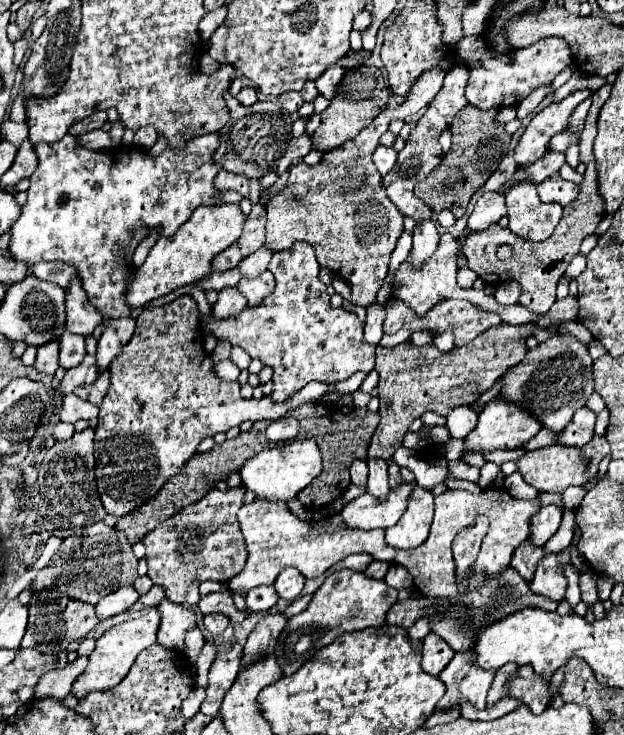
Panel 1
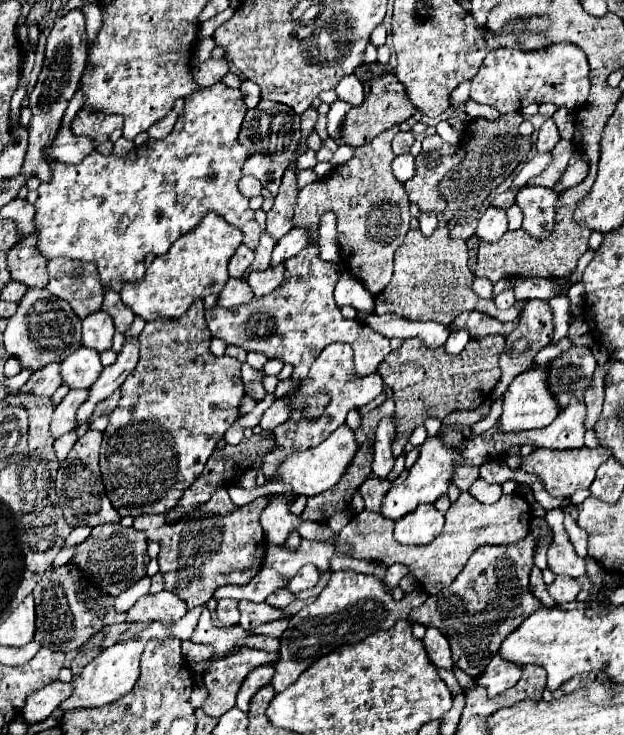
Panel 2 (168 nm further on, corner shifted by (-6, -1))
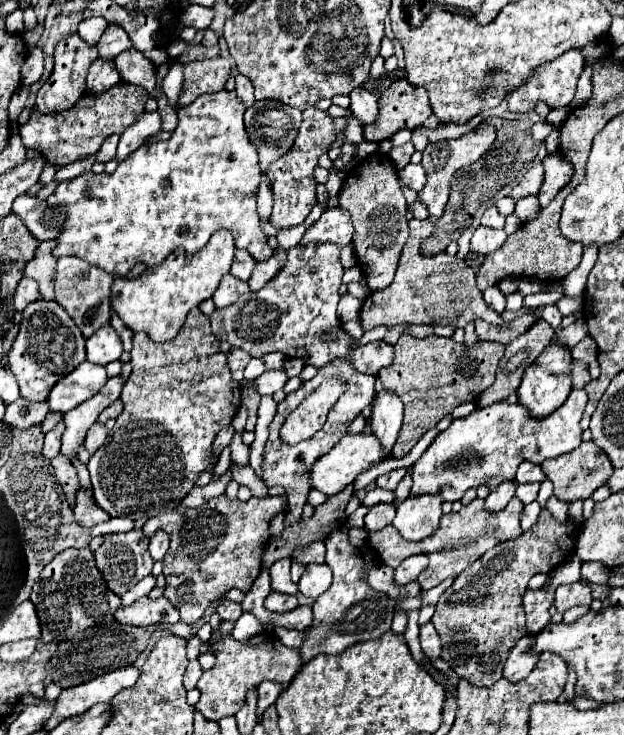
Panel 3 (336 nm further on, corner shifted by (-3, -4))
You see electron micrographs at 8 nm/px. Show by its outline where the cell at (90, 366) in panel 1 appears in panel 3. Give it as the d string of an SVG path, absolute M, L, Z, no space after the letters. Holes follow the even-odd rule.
M59 422L59 424L45 436L43 456L45 456L47 460L51 460L51 458L55 458L55 456L59 454L59 448L61 448L61 434L63 434L63 430L65 430L65 426L63 426L63 422Z

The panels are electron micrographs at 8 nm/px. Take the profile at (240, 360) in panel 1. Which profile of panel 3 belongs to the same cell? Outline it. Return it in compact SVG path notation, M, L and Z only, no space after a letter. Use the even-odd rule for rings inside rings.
M253 358L247 368L245 368L245 380L255 380L257 376L261 376L265 372L265 364L261 358Z

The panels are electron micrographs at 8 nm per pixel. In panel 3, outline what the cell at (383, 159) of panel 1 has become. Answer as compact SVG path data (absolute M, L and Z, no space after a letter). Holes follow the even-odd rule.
M407 164L405 168L399 170L399 174L401 174L403 182L405 182L409 188L413 188L415 192L419 192L419 190L425 186L427 176L425 176L425 170L423 170L421 164Z

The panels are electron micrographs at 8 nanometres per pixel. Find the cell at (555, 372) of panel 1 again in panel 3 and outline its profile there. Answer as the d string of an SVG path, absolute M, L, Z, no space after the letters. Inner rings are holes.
M573 362L573 388L585 388L585 384L589 382L589 370L585 362Z

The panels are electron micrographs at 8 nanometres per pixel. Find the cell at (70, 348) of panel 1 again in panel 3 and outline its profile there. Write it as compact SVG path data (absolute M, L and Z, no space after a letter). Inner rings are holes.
M83 362L69 376L61 378L49 394L49 412L69 412L95 396L107 382L105 366Z

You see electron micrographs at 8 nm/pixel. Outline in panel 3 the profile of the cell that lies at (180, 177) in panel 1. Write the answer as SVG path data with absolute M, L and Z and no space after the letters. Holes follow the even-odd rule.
M219 90L215 94L203 94L193 104L177 110L179 126L167 142L141 146L113 174L83 172L69 182L61 182L55 194L47 198L51 206L63 204L67 210L67 222L57 238L59 246L53 250L53 256L77 256L109 274L125 276L139 262L145 262L147 268L161 264L179 246L193 254L207 244L213 232L225 228L235 236L237 248L247 250L257 262L269 260L273 248L267 244L255 210L261 182L259 156L243 126L243 112L245 104L237 100L235 92Z

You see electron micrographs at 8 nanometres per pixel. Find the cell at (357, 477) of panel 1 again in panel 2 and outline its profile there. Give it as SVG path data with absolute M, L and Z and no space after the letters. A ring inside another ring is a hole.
M368 477L362 485L360 485L360 493L364 497L366 509L368 511L378 511L382 497L386 495L386 491L390 489L390 481L380 481L378 477Z

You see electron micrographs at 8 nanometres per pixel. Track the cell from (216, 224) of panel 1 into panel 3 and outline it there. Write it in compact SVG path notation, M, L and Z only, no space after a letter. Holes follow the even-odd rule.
M225 230L213 234L205 248L197 250L195 254L187 254L177 248L165 258L163 264L147 268L139 278L115 280L111 286L111 306L133 332L145 332L155 342L169 342L179 334L189 310L213 296L221 278L233 264L233 254L233 234Z

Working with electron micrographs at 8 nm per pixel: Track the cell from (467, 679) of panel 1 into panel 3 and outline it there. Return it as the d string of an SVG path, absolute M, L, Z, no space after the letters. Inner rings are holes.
M529 636L521 638L509 654L509 660L503 670L503 678L513 680L513 682L527 678L531 674L531 670L535 668L537 660L539 660L539 656L533 656L533 652L529 652Z

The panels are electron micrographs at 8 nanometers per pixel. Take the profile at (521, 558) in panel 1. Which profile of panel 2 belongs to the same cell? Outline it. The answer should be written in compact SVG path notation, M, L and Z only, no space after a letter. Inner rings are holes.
M532 567L530 571L530 591L534 593L536 599L540 599L544 603L544 607L554 607L554 599L548 595L546 591L546 583L542 581L542 571L538 567Z

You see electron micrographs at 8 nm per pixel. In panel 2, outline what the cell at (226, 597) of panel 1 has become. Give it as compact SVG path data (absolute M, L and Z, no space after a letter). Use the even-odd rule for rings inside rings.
M238 601L240 609L240 625L244 629L254 629L262 623L270 623L284 617L282 609L270 607L268 603L252 603L252 601Z

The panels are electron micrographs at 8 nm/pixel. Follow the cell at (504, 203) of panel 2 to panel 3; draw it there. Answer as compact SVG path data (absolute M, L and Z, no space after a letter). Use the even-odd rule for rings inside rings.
M491 206L491 208L485 210L485 214L483 214L483 218L481 218L481 224L483 224L483 226L491 226L491 228L503 228L505 218L497 212L495 206Z

